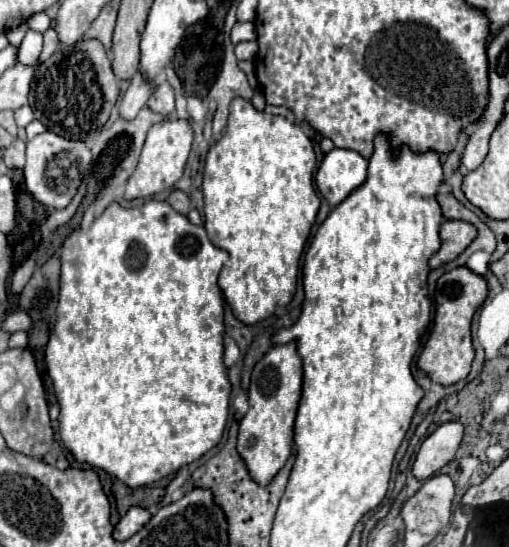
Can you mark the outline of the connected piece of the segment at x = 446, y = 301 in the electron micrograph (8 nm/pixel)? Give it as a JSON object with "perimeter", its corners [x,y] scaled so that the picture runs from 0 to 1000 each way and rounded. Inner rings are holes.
{"perimeter":[[[896,488],[872,499],[857,521],[857,576],[853,601],[821,653],[821,671],[841,682],[841,689],[864,704],[892,704],[919,689],[931,656],[923,590],[935,565],[951,554],[959,539],[959,521],[951,506],[927,499],[919,488]]]}

